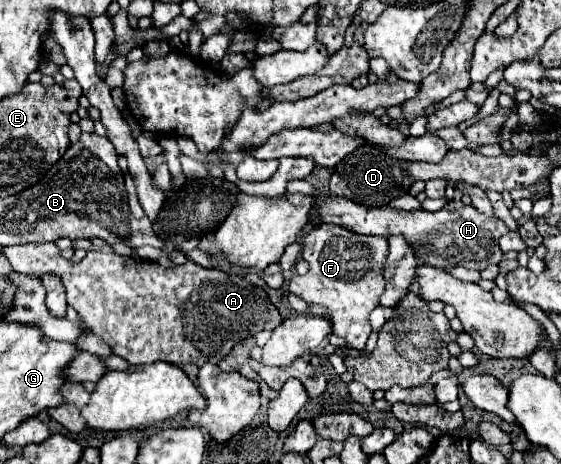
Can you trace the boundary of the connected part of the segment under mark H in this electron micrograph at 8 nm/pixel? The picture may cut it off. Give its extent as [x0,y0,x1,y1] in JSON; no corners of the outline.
[314,196,510,270]

